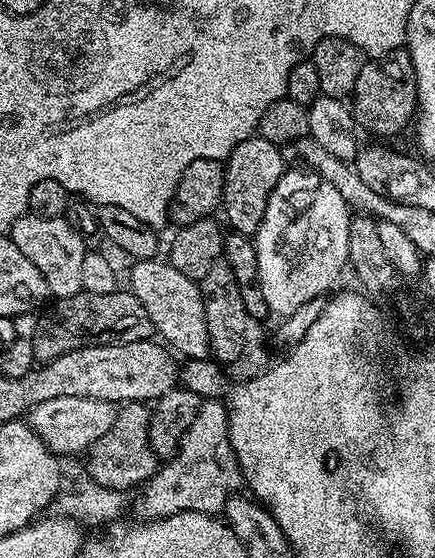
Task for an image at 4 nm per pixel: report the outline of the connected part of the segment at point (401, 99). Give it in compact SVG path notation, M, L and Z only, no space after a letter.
M408 50L392 51L370 58L355 81L351 108L356 126L373 135L397 135L414 122L417 114L417 78Z

